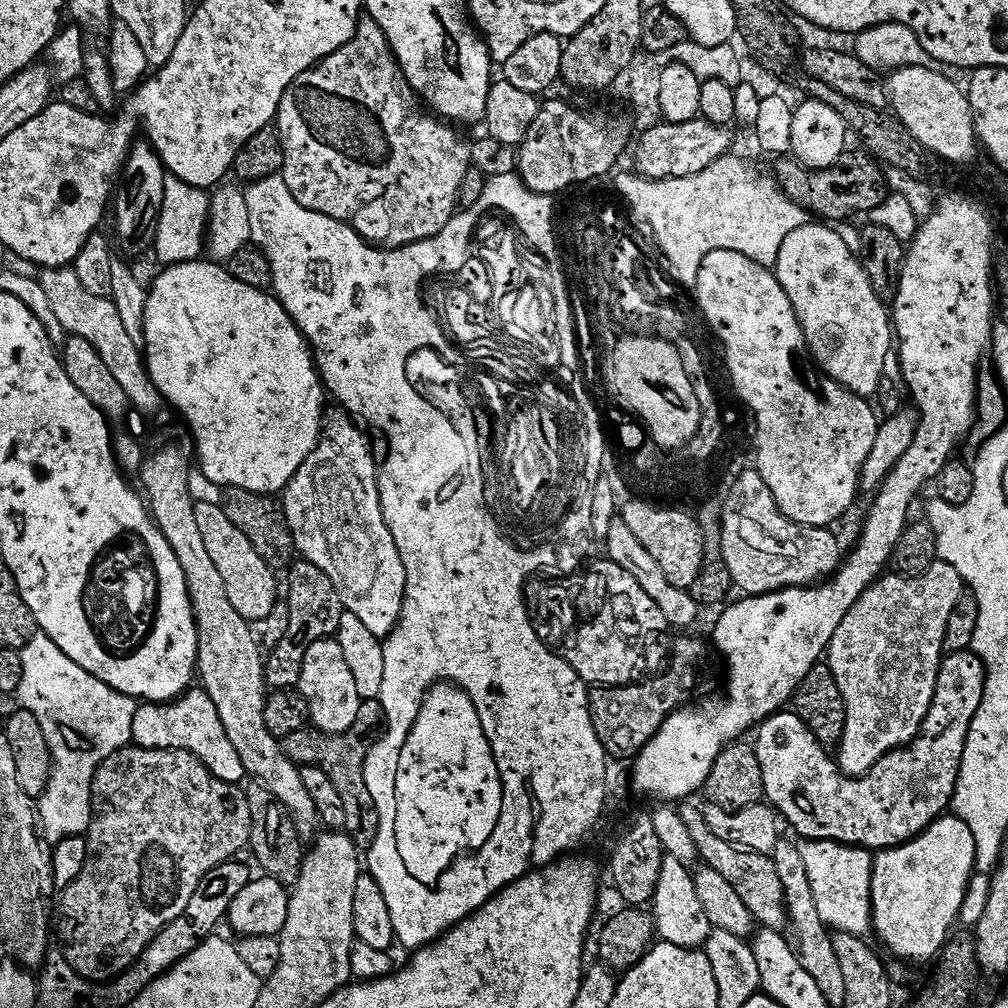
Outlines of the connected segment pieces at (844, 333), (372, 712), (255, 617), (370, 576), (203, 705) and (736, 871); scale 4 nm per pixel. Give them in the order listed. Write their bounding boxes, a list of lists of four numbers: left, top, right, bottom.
[[774,222,894,398],[284,700,385,850],[197,504,278,622],[282,419,406,638],[132,686,246,786],[678,802,789,932]]

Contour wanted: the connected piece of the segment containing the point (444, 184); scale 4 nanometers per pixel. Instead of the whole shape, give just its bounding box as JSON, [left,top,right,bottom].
[274,18,472,250]

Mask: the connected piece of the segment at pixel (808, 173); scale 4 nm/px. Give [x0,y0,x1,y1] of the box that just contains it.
[773,150,890,222]

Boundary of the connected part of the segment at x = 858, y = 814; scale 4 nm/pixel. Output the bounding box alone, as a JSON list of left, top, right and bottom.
[754,650,988,850]

